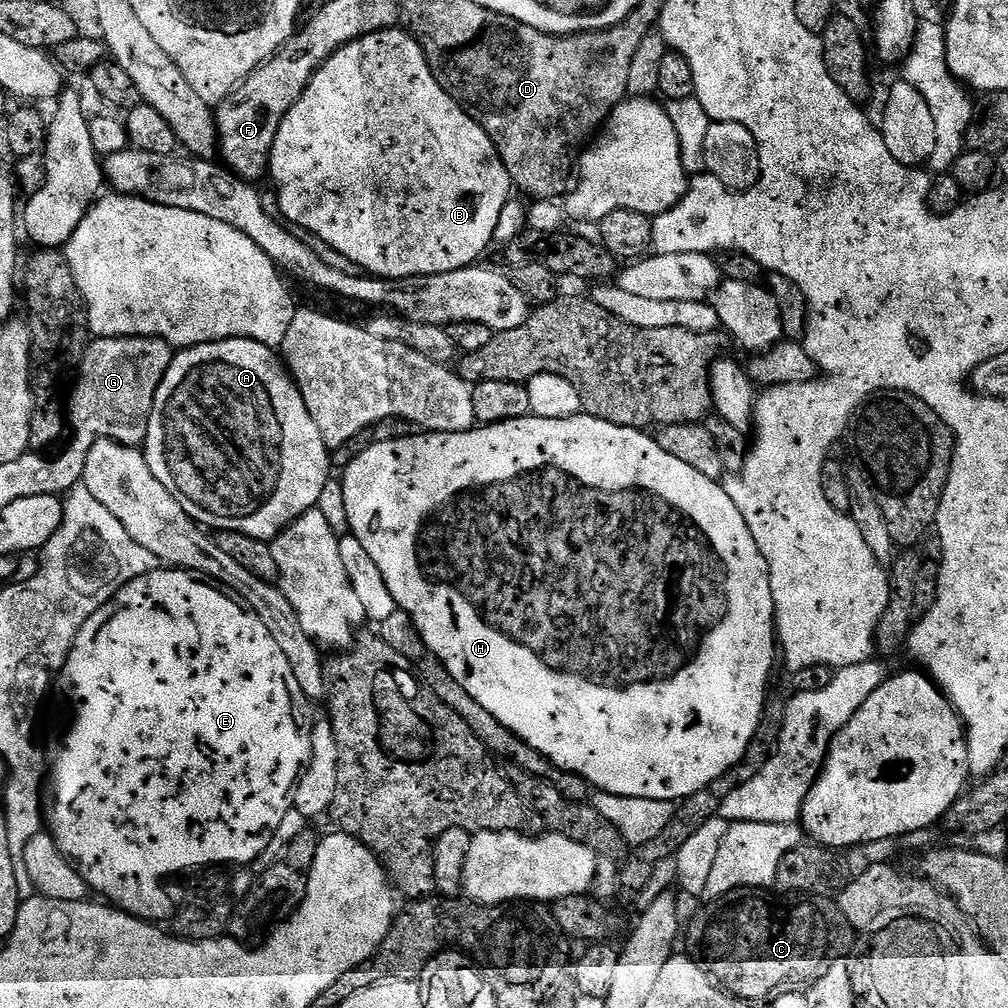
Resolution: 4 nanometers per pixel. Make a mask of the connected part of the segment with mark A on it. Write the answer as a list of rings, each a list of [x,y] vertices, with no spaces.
[[[234,338],[233,340],[215,340],[212,344],[199,344],[193,348],[186,348],[177,351],[172,357],[170,366],[166,370],[166,374],[162,378],[162,382],[158,386],[156,391],[156,397],[154,398],[154,406],[152,413],[148,419],[148,433],[144,439],[142,445],[142,451],[146,462],[150,466],[150,470],[154,474],[154,478],[158,478],[158,482],[162,482],[162,486],[166,486],[166,490],[170,490],[170,494],[180,505],[182,510],[186,510],[186,514],[197,524],[203,526],[208,530],[215,530],[216,532],[237,532],[238,534],[246,534],[250,538],[258,538],[259,540],[267,540],[269,542],[275,540],[276,535],[279,532],[283,532],[284,529],[289,528],[294,521],[302,514],[306,514],[311,508],[317,507],[321,502],[320,499],[324,496],[324,487],[328,484],[328,468],[330,469],[330,450],[322,442],[322,434],[318,430],[318,425],[314,422],[314,418],[310,418],[310,410],[306,410],[306,402],[302,402],[302,394],[296,389],[296,384],[288,374],[287,368],[284,367],[281,357],[277,355],[273,349],[265,346],[265,344],[259,344],[253,340],[247,340],[246,338]]]

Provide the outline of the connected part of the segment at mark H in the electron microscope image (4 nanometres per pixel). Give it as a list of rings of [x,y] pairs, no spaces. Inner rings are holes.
[[[531,414],[502,422],[501,424],[485,424],[472,428],[468,432],[429,432],[413,434],[405,440],[391,440],[370,446],[354,462],[343,469],[344,476],[344,516],[348,519],[351,535],[362,542],[363,548],[374,558],[382,579],[394,594],[397,609],[406,614],[416,624],[424,639],[424,647],[437,660],[442,660],[448,672],[478,702],[478,706],[490,710],[494,718],[502,726],[506,726],[518,738],[522,738],[536,752],[547,756],[550,763],[564,772],[578,774],[587,780],[593,789],[608,792],[610,795],[629,796],[681,802],[690,794],[710,786],[720,775],[726,774],[735,764],[738,764],[746,748],[758,730],[760,719],[764,714],[764,704],[768,686],[768,675],[772,672],[772,663],[778,660],[778,637],[776,634],[776,607],[770,590],[770,570],[766,566],[766,558],[762,558],[762,550],[758,550],[758,542],[754,542],[754,534],[750,534],[750,526],[746,526],[746,518],[734,506],[727,487],[720,480],[706,478],[706,474],[698,474],[691,466],[686,466],[674,454],[666,454],[662,446],[647,431],[638,428],[619,428],[605,420],[599,420],[587,414],[571,416],[570,418],[538,418]]]

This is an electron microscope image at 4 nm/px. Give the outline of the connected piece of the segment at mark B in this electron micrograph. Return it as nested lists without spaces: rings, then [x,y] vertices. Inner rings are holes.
[[[399,27],[387,28],[350,42],[325,60],[321,68],[310,78],[302,98],[298,98],[298,102],[290,106],[286,118],[282,118],[278,126],[278,134],[274,138],[270,157],[270,180],[271,176],[276,183],[276,200],[280,203],[281,212],[279,215],[289,225],[297,224],[305,227],[306,230],[322,238],[327,246],[333,247],[338,254],[342,254],[349,265],[357,264],[352,266],[363,270],[367,275],[386,280],[446,274],[475,265],[479,261],[476,259],[488,247],[493,247],[498,218],[502,218],[502,210],[510,203],[508,191],[513,191],[514,188],[506,166],[494,142],[490,142],[486,130],[482,130],[482,126],[474,122],[472,115],[464,111],[454,98],[450,98],[450,94],[446,94],[442,86],[438,86],[426,62],[426,54],[422,46],[418,46],[416,39]]]

